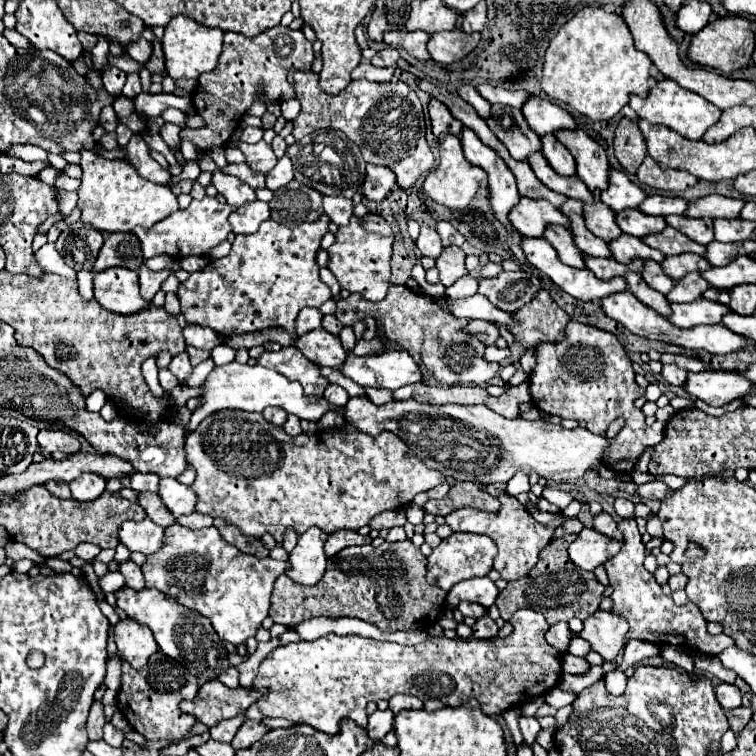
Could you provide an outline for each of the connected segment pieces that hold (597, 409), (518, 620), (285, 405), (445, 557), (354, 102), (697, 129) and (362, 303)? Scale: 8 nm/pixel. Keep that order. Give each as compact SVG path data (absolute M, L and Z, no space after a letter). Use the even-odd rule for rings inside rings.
M569 321L565 341L541 343L541 345L537 345L535 353L537 353L537 367L531 371L529 385L531 385L531 399L533 399L537 409L541 409L543 413L549 413L549 415L559 415L563 419L585 419L587 429L591 433L597 433L597 435L605 435L611 421L615 421L619 417L625 419L623 429L611 439L611 451L605 455L605 459L607 459L605 467L609 467L611 471L617 471L617 473L627 473L635 467L639 453L647 445L657 445L663 439L665 425L655 421L653 425L647 427L643 411L637 409L633 403L637 397L645 395L645 389L635 383L633 363L613 333L591 327L591 325L583 325L577 321Z
M521 609L513 615L513 633L505 639L447 639L447 637L429 637L425 643L415 647L405 647L389 641L377 641L361 635L335 635L329 633L317 641L297 641L287 643L285 647L277 647L271 651L259 665L259 673L253 681L255 689L267 689L267 693L257 701L259 711L263 717L283 717L293 723L307 723L317 731L335 733L339 721L343 717L353 719L357 725L367 727L367 720L363 720L369 701L389 699L397 693L411 693L419 699L439 699L445 705L457 707L471 699L481 703L485 715L501 715L507 709L521 707L529 699L537 695L545 695L551 691L561 679L561 661L563 653L551 647L545 641L545 633L549 624L543 615Z
M237 361L223 365L223 367L215 367L211 371L211 375L205 379L205 383L201 385L203 393L199 395L199 407L193 411L191 415L191 423L189 423L189 431L195 429L207 415L215 413L215 411L223 411L223 409L241 409L241 411L263 411L269 405L277 405L281 409L285 409L287 413L297 415L299 419L309 419L309 421L319 421L323 413L327 413L329 409L337 409L333 405L329 405L325 399L313 399L311 395L305 395L303 387L297 381L289 381L285 379L281 373L275 373L271 369L265 369L261 365L241 365Z
M451 533L447 539L443 539L427 557L427 581L431 585L441 587L443 591L449 591L455 583L463 579L473 577L485 577L493 569L495 559L495 541L485 535L477 533Z
M297 71L295 97L301 103L299 115L293 119L295 139L303 139L317 129L339 129L359 145L367 163L385 165L397 175L401 189L411 189L421 177L435 169L435 157L425 139L425 117L417 93L403 81L371 83L365 79L351 81L339 95L327 95L317 87L313 71Z
M661 79L651 91L647 99L641 97L631 97L629 105L633 107L633 111L637 113L637 117L653 123L653 125L665 125L675 129L679 135L687 137L687 139L701 139L705 135L705 131L715 125L719 121L721 109L715 107L713 103L709 103L707 99L683 89L679 83L675 83L673 79Z
M389 285L389 293L383 301L367 301L363 295L351 293L347 299L337 301L335 317L343 325L353 325L359 319L373 317L377 327L383 335L377 335L373 339L361 339L357 341L353 353L355 355L369 355L369 353L383 353L385 341L397 343L399 347L413 349L421 355L421 361L425 369L443 385L457 385L457 383L485 383L493 379L501 365L489 363L483 359L485 345L475 339L475 335L467 335L463 327L467 327L467 319L457 319L447 311L445 305L439 305L435 299L431 299L425 293L415 293L405 285Z

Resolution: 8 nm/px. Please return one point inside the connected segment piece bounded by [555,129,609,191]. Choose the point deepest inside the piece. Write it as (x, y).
(592, 166)

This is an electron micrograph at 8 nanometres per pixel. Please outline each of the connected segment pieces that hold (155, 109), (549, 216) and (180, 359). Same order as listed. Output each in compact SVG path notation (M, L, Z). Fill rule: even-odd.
M145 93L133 99L135 111L141 111L149 117L159 115L163 109L175 107L183 113L187 113L191 109L191 99L189 97L179 97L179 95L165 95L165 93Z
M521 197L519 205L511 209L509 221L523 237L543 237L543 231L549 225L567 227L567 217L547 201L533 201Z
M187 353L175 355L175 357L171 359L171 363L169 363L169 371L179 379L179 383L187 381L189 375L191 375L191 371L193 371L193 367L191 367L191 363L189 363L189 355L187 355Z

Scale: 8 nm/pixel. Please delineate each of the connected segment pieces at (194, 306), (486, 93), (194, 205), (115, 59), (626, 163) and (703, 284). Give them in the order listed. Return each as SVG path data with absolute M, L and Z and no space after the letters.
M321 215L313 223L305 223L303 227L299 225L295 229L289 229L275 223L273 219L267 219L257 233L237 235L233 241L233 249L227 257L211 261L203 271L191 273L189 279L181 283L177 295L181 301L181 313L185 315L187 323L209 327L221 337L233 337L269 327L281 327L291 335L291 339L297 339L295 333L297 313L307 305L321 307L331 297L331 289L319 277L319 265L315 259L317 251L321 249L321 239L327 233L329 223L331 219L327 219L327 215Z
M479 85L477 91L491 103L491 105L507 105L507 107L517 107L521 109L523 103L527 103L527 99L531 97L527 91L509 91L503 87L493 87L493 85Z
M205 197L201 201L191 201L187 209L179 209L173 215L161 219L153 227L135 227L135 233L143 247L143 257L155 257L155 255L171 255L175 259L187 257L187 255L207 255L209 249L219 245L227 239L231 233L229 215L235 211L229 203L219 203L215 197Z
M109 53L109 63L124 71L126 74L139 73L139 71L144 67L143 64L134 61L127 54L114 56Z
M621 119L615 129L615 157L627 173L635 173L647 155L645 139L631 119Z
M689 273L683 279L677 281L677 285L673 287L671 293L667 293L667 299L671 303L691 303L695 299L699 299L703 295L703 291L707 291L711 285L699 275L699 273Z

